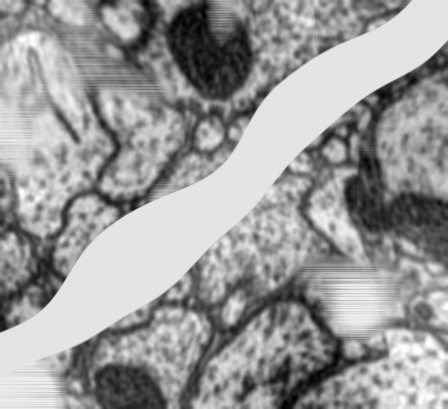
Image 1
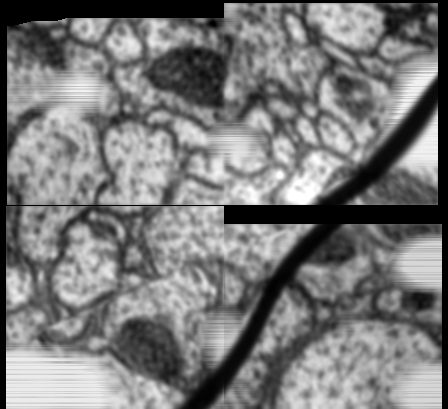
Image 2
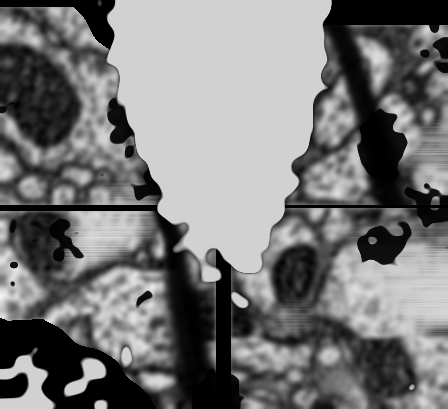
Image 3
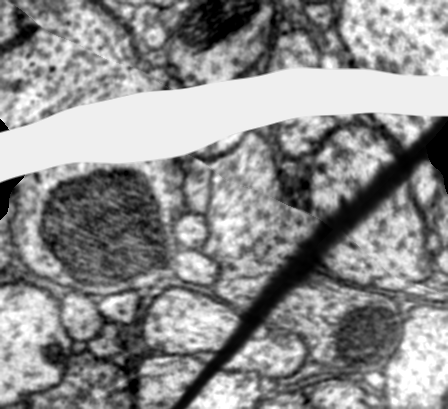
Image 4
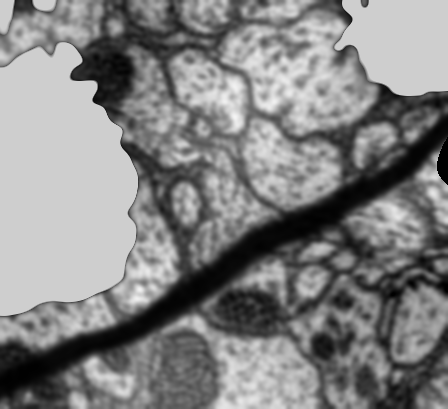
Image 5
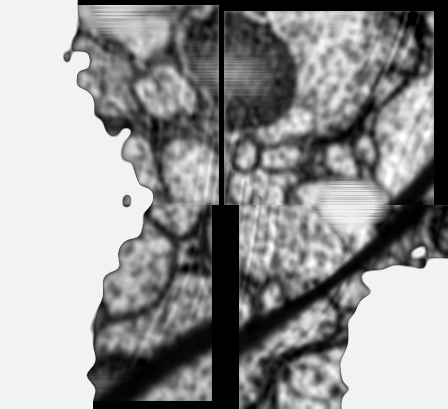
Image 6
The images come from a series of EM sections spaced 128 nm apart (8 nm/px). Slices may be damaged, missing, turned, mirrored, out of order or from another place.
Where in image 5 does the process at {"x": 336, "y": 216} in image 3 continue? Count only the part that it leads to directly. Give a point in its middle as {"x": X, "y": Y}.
{"x": 311, "y": 279}

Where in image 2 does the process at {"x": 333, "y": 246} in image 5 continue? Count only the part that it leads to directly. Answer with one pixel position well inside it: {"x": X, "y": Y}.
{"x": 309, "y": 135}

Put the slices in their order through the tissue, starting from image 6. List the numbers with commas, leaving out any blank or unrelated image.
6, 4, 1, 3, 2, 5

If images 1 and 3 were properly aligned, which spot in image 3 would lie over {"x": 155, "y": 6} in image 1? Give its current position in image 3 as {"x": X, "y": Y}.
{"x": 6, "y": 32}

